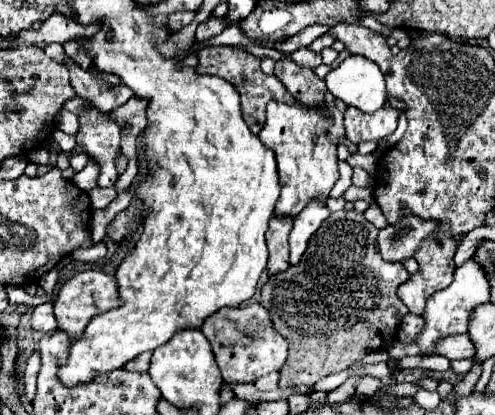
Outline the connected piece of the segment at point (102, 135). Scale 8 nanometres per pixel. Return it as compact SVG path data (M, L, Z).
M95 106L85 110L79 116L81 130L77 132L79 146L87 152L89 158L97 160L101 166L101 174L97 180L99 188L107 188L115 184L117 168L115 168L115 154L119 152L119 126L109 120L107 114L99 112Z

